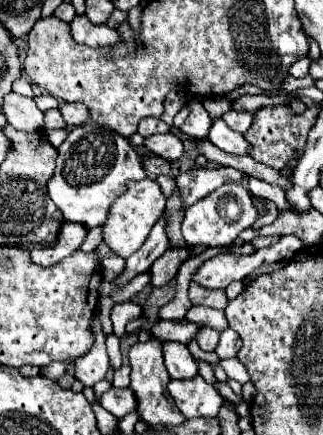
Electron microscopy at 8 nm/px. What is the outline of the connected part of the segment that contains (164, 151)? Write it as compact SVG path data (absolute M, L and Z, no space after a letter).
M159 133L159 135L151 135L149 139L145 139L145 147L149 151L153 151L155 155L167 159L167 161L175 161L183 155L183 143L173 135L173 133Z

